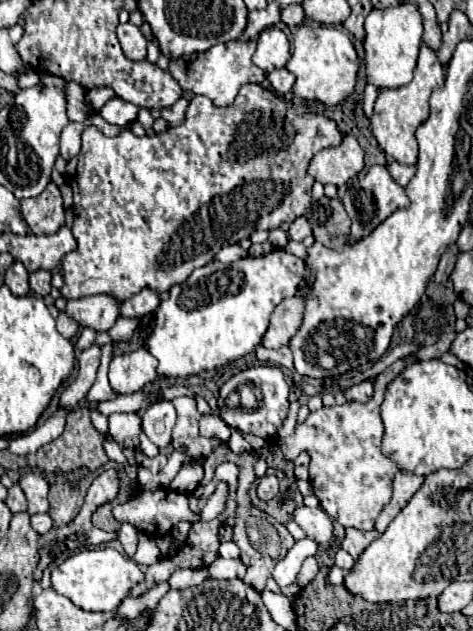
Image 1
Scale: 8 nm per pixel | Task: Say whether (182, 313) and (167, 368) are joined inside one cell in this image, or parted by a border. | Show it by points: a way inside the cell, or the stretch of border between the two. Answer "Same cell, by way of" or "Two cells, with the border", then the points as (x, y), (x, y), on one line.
Same cell, by way of (170, 365)

